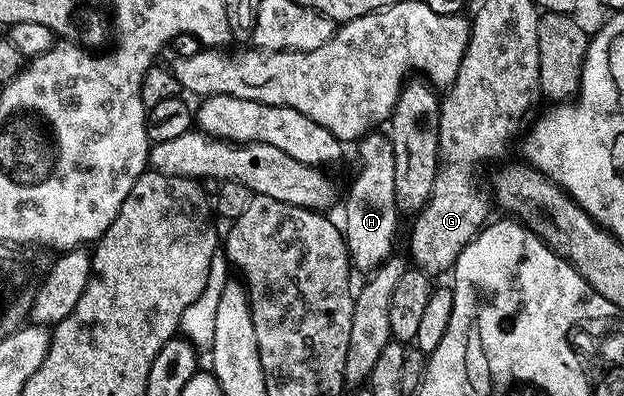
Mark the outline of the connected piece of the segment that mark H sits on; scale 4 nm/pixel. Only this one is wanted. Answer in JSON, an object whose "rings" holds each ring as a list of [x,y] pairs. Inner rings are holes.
{"rings":[[[370,132],[360,139],[357,150],[357,175],[345,198],[343,233],[349,249],[352,269],[372,272],[378,270],[394,253],[399,211],[395,200],[395,156],[393,143],[384,133]]]}

